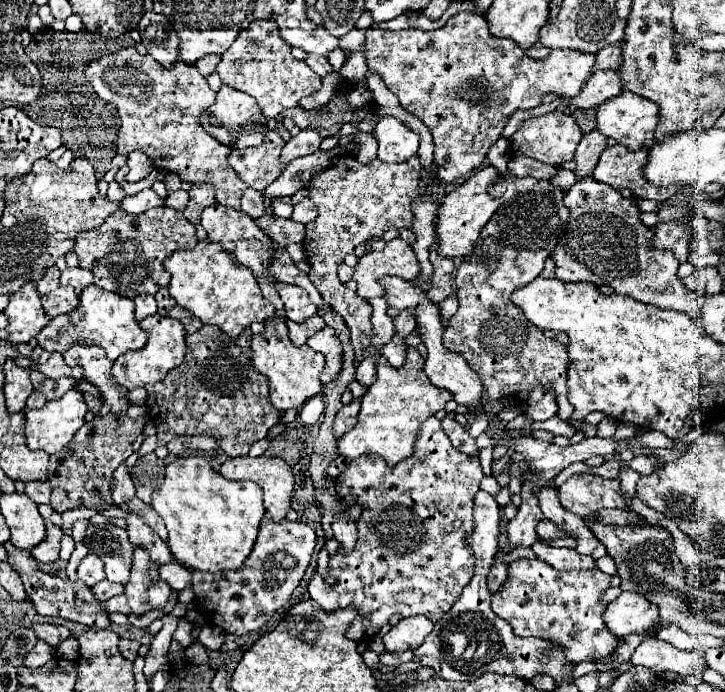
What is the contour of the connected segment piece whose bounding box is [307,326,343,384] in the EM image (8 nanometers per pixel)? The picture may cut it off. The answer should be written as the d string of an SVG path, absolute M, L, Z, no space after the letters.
M325 326L323 330L319 330L319 334L313 334L307 340L307 346L325 356L325 368L321 374L321 382L323 384L333 382L339 376L341 364L343 364L343 346L341 346L339 338L335 336L335 330Z

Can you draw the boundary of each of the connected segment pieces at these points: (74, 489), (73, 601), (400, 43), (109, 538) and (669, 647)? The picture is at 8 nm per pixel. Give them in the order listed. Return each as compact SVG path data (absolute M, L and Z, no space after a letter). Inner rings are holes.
M133 406L127 412L127 418L117 420L107 414L103 418L93 418L91 422L85 422L83 430L79 430L79 434L75 436L75 442L71 442L67 450L53 454L49 460L49 484L53 490L49 506L57 512L73 510L79 506L95 508L99 512L107 510L111 476L115 468L133 454L133 442L143 432L147 418L147 406Z
M5 544L7 552L9 552L9 564L19 572L23 584L25 584L25 592L27 592L27 598L33 602L35 610L43 616L59 616L59 618L65 618L65 620L73 620L73 622L79 622L79 624L87 624L87 626L99 626L99 628L109 628L111 624L111 618L109 618L109 612L103 610L103 604L101 600L95 598L95 594L91 592L91 588L87 588L85 582L81 580L75 580L71 582L69 578L63 580L63 578L57 578L57 576L51 576L51 574L45 574L41 568L39 568L39 562L31 556L29 550L21 550L21 548L15 548L13 544Z
M459 12L455 16L451 16L447 20L447 24L443 28L437 28L437 30L431 30L431 32L425 32L425 30L397 30L397 32L391 32L391 30L381 30L381 28L369 28L367 30L367 40L365 40L365 50L367 50L367 70L371 74L377 74L383 78L385 86L399 98L401 106L415 114L431 132L433 136L433 142L435 142L435 166L437 166L437 178L443 182L443 184L449 184L457 178L463 178L467 176L471 170L479 168L487 156L487 150L501 138L501 132L503 132L503 126L507 124L509 116L517 110L529 110L529 108L535 108L541 104L541 96L547 94L547 92L555 92L559 96L567 96L567 98L573 98L581 92L581 86L587 84L587 80L593 76L593 66L595 66L595 54L583 54L579 50L553 50L553 54L549 54L549 58L545 60L533 60L533 58L527 58L527 54L511 40L511 38L497 38L491 34L489 30L489 22L485 16L481 14L473 14L473 12Z
M89 524L83 544L91 554L99 554L105 562L107 580L125 584L131 570L131 548L127 530L111 524Z
M649 636L637 646L631 662L645 666L659 676L665 672L673 672L679 676L701 676L707 668L707 660L701 652L683 652L673 644L659 640L657 636Z

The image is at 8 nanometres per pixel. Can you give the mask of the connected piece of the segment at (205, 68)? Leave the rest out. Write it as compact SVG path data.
M211 54L211 56L203 56L199 62L195 62L195 66L197 66L197 70L199 70L203 76L209 76L209 74L213 74L213 72L215 72L215 68L217 68L219 60L221 60L219 56Z

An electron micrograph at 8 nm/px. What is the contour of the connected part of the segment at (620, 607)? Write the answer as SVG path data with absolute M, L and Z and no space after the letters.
M621 592L615 602L607 606L603 612L603 620L609 632L617 638L635 632L647 632L659 622L657 606L647 602L637 592Z

